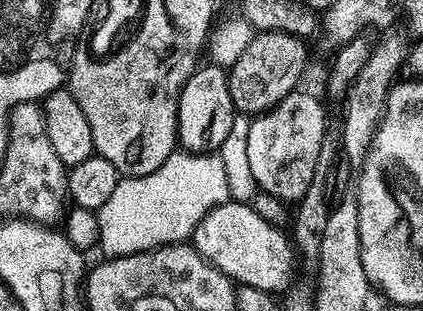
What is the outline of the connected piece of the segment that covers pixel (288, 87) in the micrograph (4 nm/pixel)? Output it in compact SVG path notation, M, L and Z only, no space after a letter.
M256 31L253 42L227 72L229 94L236 113L262 114L300 87L299 79L307 68L307 48L302 39L284 32Z

